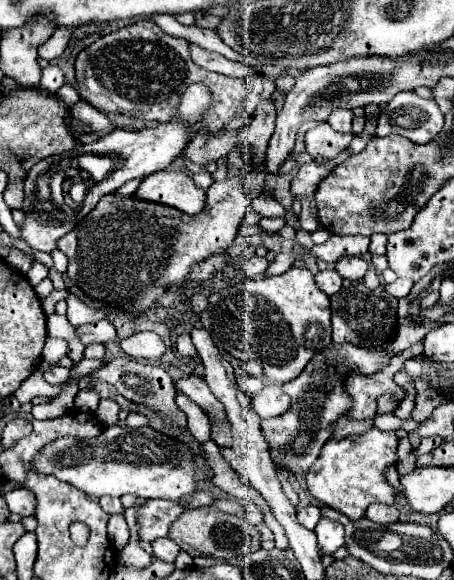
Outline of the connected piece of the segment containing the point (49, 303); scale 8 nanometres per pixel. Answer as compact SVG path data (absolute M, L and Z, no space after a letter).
M53 290L48 297L44 300L42 307L46 313L53 313L55 305L60 300L66 300L68 296L67 290Z

